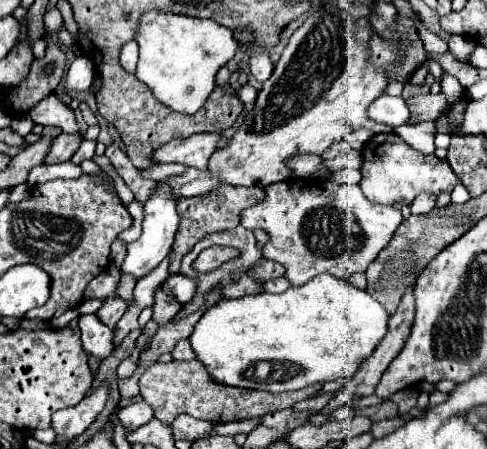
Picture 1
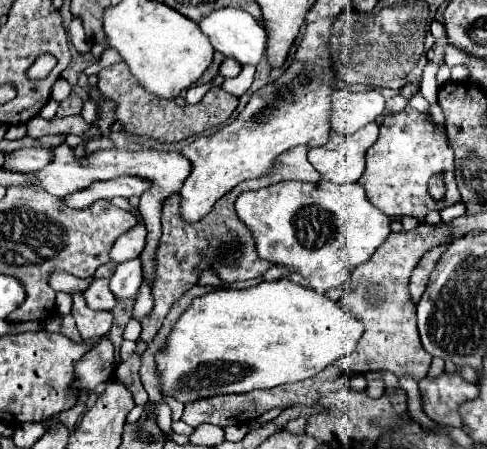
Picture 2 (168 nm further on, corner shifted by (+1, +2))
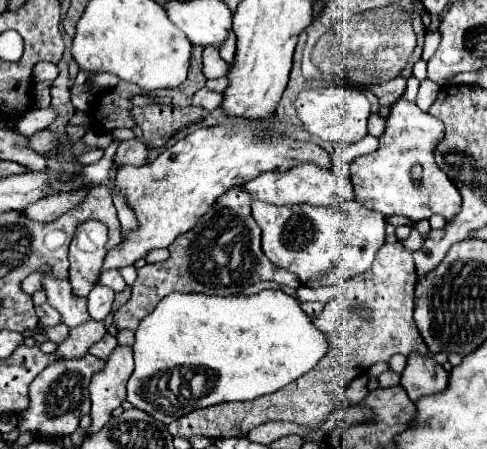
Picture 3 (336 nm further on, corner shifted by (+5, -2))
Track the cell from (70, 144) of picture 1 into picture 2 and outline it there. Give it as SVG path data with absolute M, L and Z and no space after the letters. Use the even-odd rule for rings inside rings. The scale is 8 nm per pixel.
M45 146L15 150L11 154L5 154L3 168L5 170L13 170L13 172L41 170L41 166L47 166L49 158L53 158L53 150L55 148L45 148Z

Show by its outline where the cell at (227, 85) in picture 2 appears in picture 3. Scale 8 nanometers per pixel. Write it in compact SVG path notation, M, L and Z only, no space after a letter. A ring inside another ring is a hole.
M206 87L197 90L193 94L193 106L199 106L199 108L205 108L205 110L215 110L217 106L221 104L221 94L214 92Z

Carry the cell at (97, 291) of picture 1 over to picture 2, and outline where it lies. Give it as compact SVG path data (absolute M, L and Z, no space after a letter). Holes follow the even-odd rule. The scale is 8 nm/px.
M55 270L49 278L49 284L57 290L57 292L69 292L69 294L81 294L85 290L85 286L93 282L93 278L77 278L77 276L71 276L67 272L61 272L61 270Z

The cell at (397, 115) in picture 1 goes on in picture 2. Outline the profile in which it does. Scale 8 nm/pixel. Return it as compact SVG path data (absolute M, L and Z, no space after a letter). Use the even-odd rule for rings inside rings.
M341 88L333 94L333 118L331 126L343 136L355 134L369 122L375 122L385 110L385 98L377 90L351 92Z

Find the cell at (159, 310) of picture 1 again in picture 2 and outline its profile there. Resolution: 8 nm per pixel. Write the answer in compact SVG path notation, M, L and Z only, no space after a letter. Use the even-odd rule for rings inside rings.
M67 144L57 146L55 154L53 154L53 162L49 166L45 166L43 170L35 172L35 186L43 186L47 192L55 194L55 196L69 196L81 188L87 188L89 184L97 182L97 180L109 180L109 178L117 178L117 176L141 176L151 180L153 188L147 190L145 194L141 194L141 204L139 204L139 212L143 214L145 226L149 230L147 234L147 246L141 252L143 258L143 272L147 278L147 284L153 286L153 258L157 256L157 244L161 240L161 202L177 192L185 178L189 176L189 158L185 158L181 152L177 150L151 150L151 148L143 148L137 152L129 152L129 150L117 150L117 148L107 148L107 150L99 150L95 154L87 154L83 160L77 160L73 156L73 150Z

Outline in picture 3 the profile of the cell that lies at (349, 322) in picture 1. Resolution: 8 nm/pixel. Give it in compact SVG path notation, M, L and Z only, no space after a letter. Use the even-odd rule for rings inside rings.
M261 290L253 296L225 298L173 292L165 296L135 330L135 370L127 382L127 400L159 422L169 424L197 408L273 394L309 372L327 350L325 334L313 326L313 320L301 310L299 302L281 290Z

